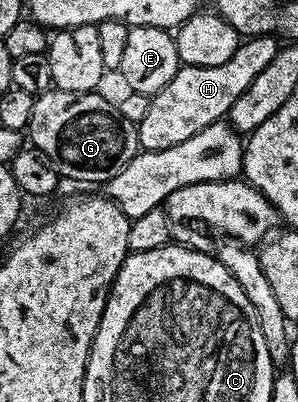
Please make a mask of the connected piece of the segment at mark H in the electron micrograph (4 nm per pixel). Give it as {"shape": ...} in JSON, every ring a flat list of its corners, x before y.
{"shape":[[263,35,243,40,238,50,228,59,228,63,220,63,220,67,196,67,182,65,176,75,160,92,150,97,150,106,144,119,136,124,138,127,138,144,143,150,160,151,168,147,176,147,176,143,184,143,184,139,192,139,196,131,208,127,213,121,223,120,229,114,232,103,244,95,244,91,272,63,278,54,280,41,277,36]]}

